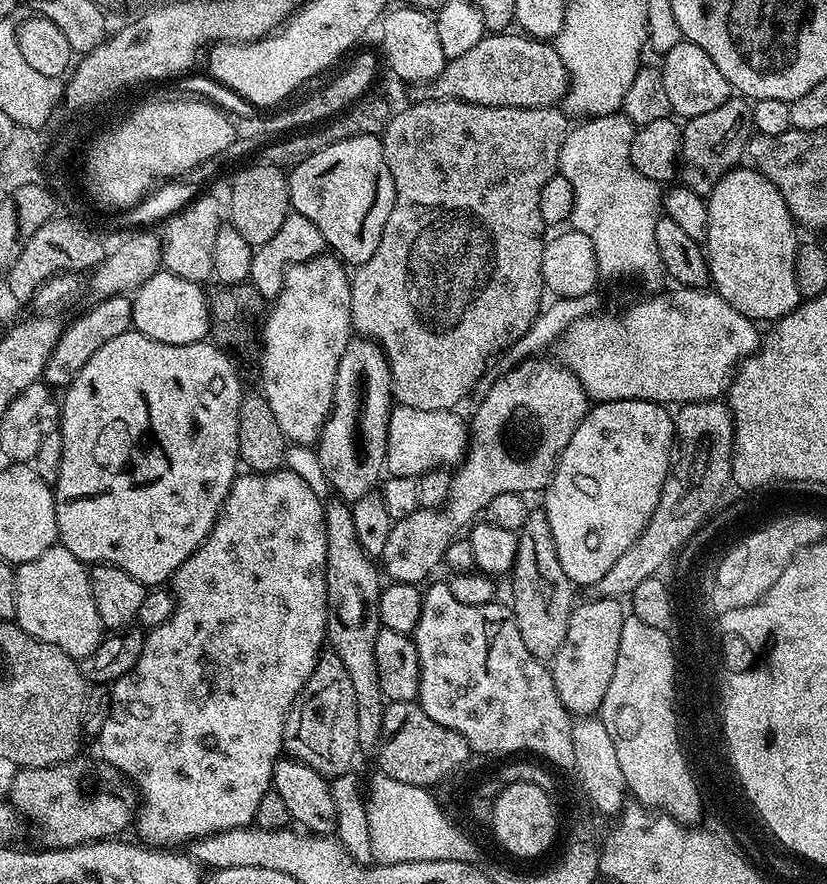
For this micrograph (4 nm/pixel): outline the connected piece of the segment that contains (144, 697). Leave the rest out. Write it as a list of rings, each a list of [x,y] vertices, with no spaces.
[[[287,470],[263,474],[240,474],[232,484],[208,537],[178,566],[170,581],[174,607],[170,618],[145,635],[138,662],[122,678],[111,685],[112,712],[102,726],[98,743],[104,760],[136,783],[144,805],[134,816],[134,832],[148,846],[181,846],[226,830],[249,827],[263,796],[272,788],[272,771],[284,752],[284,727],[296,696],[306,686],[314,666],[319,662],[328,631],[328,599],[326,598],[326,518],[325,501],[298,474]]]

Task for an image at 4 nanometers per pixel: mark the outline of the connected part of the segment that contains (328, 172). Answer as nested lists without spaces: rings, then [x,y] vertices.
[[[355,136],[334,142],[326,150],[310,154],[287,177],[291,211],[310,218],[318,226],[325,245],[345,265],[361,264],[374,255],[396,197],[380,136]]]

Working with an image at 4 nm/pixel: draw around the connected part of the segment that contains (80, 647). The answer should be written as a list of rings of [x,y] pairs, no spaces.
[[[53,544],[46,554],[38,554],[30,562],[19,565],[16,568],[16,619],[21,630],[30,634],[35,639],[58,646],[66,654],[83,658],[90,654],[98,646],[102,635],[102,625],[98,618],[98,606],[94,606],[94,594],[92,593],[92,577],[89,569],[70,550],[66,550],[63,544]]]

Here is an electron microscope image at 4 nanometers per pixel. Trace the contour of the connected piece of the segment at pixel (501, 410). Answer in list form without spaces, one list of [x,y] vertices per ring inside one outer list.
[[[542,358],[519,361],[510,367],[512,369],[501,380],[494,381],[492,389],[481,398],[472,420],[470,416],[468,450],[452,472],[452,485],[447,502],[441,508],[421,507],[414,514],[410,514],[410,518],[402,518],[393,523],[390,539],[386,541],[386,550],[382,550],[379,557],[383,575],[389,581],[414,585],[419,585],[420,580],[427,581],[427,576],[436,567],[444,564],[444,555],[449,544],[483,513],[490,498],[498,498],[498,494],[511,492],[540,494],[552,481],[562,450],[566,450],[566,442],[570,442],[574,430],[578,430],[582,418],[588,412],[590,401],[584,387],[569,368],[555,359],[540,359]]]

